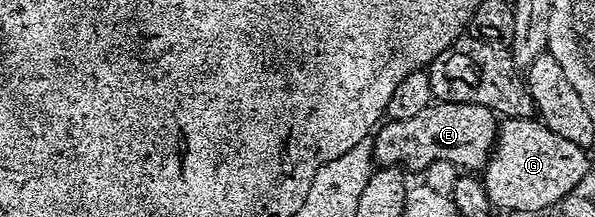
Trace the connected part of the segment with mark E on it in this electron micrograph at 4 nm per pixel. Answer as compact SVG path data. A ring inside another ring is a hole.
M434 102L430 107L420 110L420 114L416 114L416 118L386 120L372 136L374 159L379 165L401 166L406 170L410 170L410 168L423 170L431 166L432 162L437 162L440 159L446 159L459 170L476 170L472 168L482 170L490 160L490 151L493 150L494 141L498 138L499 127L499 117L488 106Z

